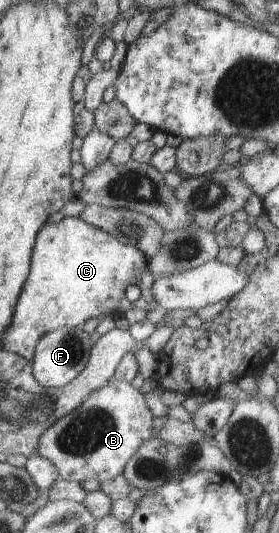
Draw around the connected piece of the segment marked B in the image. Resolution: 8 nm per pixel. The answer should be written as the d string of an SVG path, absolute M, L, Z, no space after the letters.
M111 379L102 388L94 390L78 408L56 420L40 436L34 456L50 460L58 470L59 479L104 483L121 476L132 454L154 438L152 419L142 392L130 382Z

